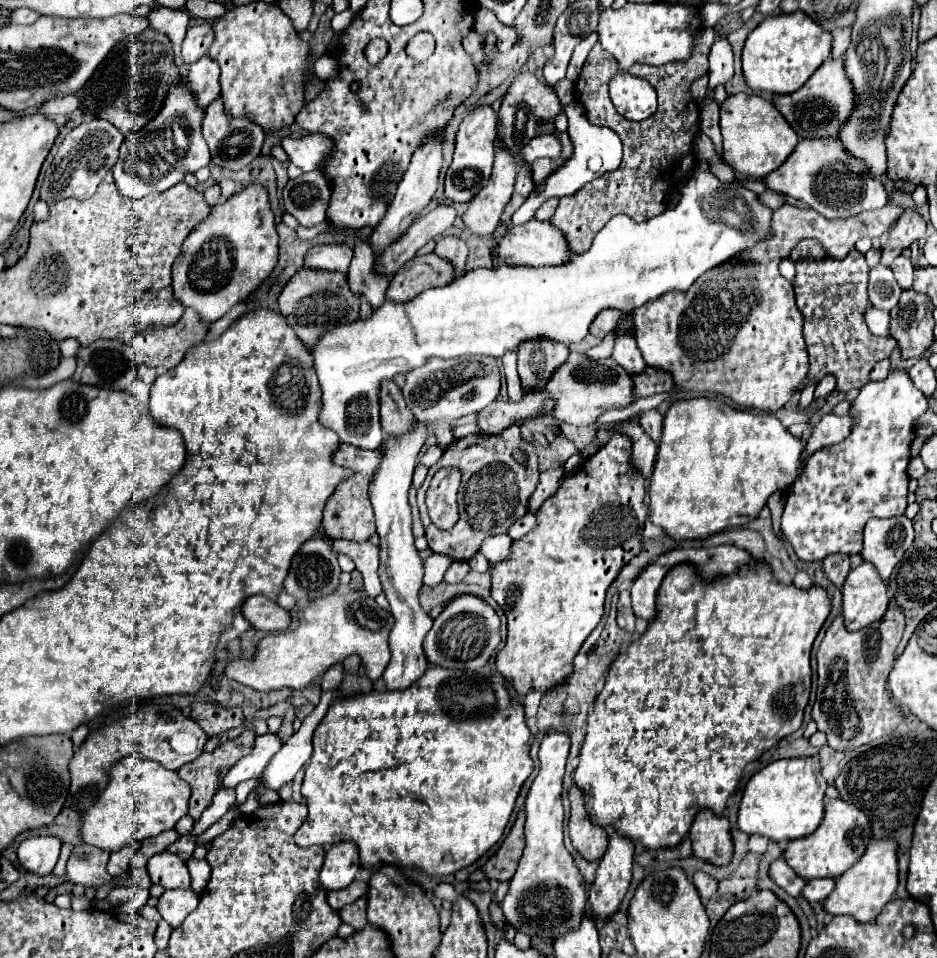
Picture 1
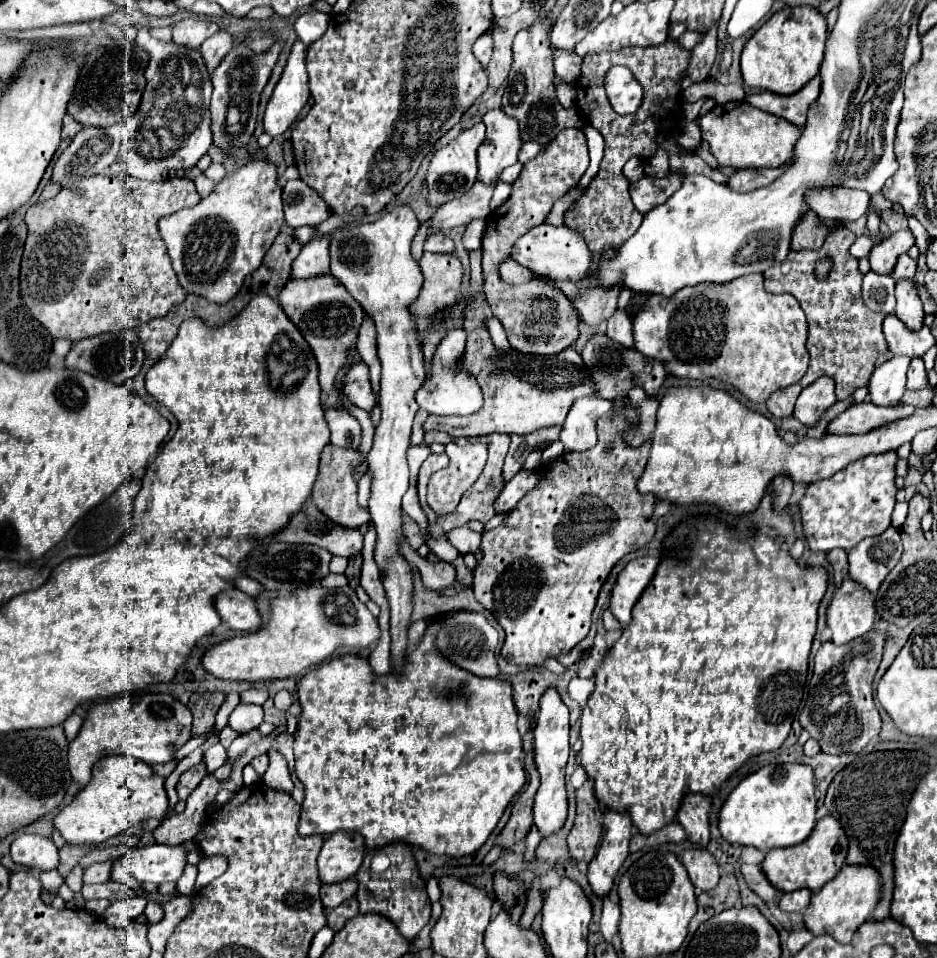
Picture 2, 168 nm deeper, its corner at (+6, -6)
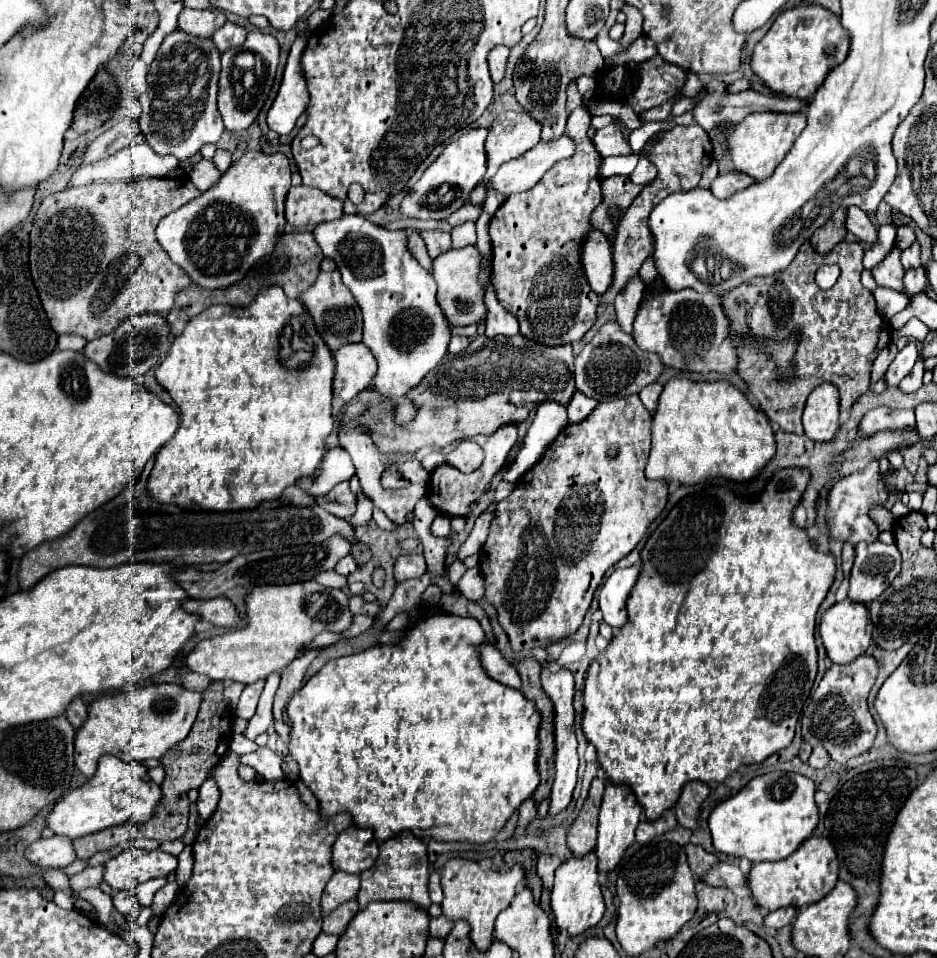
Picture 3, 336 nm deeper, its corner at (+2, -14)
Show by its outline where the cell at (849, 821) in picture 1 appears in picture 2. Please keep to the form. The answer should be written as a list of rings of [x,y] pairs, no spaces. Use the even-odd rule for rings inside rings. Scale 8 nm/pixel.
[[[824,816],[822,820],[818,820],[816,828],[808,836],[808,842],[784,850],[770,850],[762,862],[762,870],[768,876],[768,880],[782,892],[794,892],[800,888],[816,892],[840,872],[842,864],[846,862],[846,854],[848,836],[844,834],[844,828],[840,826],[840,822],[836,822],[836,818]]]

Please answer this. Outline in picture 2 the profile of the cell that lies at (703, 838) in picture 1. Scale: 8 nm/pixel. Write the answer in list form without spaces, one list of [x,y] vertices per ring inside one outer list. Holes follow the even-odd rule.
[[[686,794],[678,810],[678,822],[684,826],[692,844],[706,848],[710,842],[710,798],[706,798],[704,794]]]

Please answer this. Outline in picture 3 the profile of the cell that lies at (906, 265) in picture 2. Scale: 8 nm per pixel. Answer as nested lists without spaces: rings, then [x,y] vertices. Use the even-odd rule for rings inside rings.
[[[914,242],[910,248],[902,250],[902,266],[908,270],[912,266],[920,266],[920,244]]]

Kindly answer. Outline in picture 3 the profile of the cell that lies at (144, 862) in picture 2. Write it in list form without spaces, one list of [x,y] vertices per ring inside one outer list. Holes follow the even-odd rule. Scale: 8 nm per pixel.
[[[126,848],[116,858],[110,858],[104,864],[104,882],[116,890],[130,890],[132,882],[146,882],[158,876],[168,876],[178,866],[178,858],[164,850],[142,850]]]

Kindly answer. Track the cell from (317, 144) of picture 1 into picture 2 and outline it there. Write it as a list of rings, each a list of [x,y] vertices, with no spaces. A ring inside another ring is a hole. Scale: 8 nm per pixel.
[[[300,40],[292,46],[284,74],[276,84],[274,94],[266,106],[264,130],[270,136],[284,134],[294,122],[292,114],[298,114],[310,98],[308,74],[306,74],[306,50],[308,46]]]

